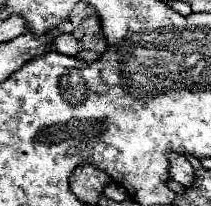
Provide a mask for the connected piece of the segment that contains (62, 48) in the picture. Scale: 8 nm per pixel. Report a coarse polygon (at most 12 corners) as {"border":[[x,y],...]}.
{"border":[[58,34],[48,50],[74,56],[80,52],[72,34]]}

